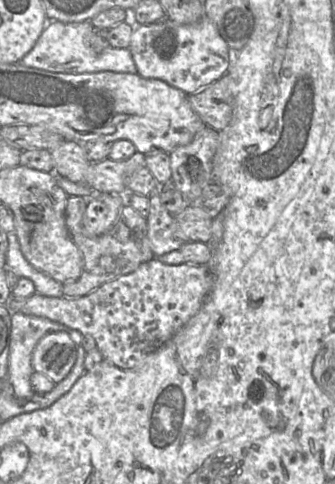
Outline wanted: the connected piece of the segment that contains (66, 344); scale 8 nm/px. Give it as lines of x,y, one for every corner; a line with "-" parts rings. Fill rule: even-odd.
65,331
50,332
37,343
32,354
34,372
49,377
55,384
61,382
72,369
77,357
77,346

